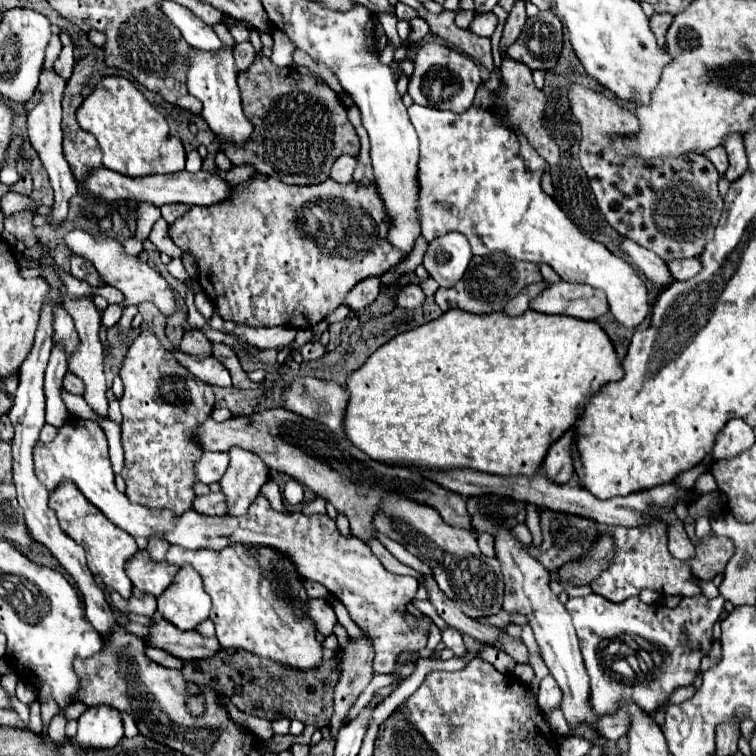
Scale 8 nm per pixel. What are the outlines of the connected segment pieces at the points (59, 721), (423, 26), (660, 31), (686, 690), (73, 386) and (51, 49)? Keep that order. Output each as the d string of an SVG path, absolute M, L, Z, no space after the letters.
M56 715L48 729L48 736L55 743L56 748L59 749L65 740L65 728L67 721L63 717L63 715Z
M421 17L411 19L409 25L411 25L411 33L409 33L409 41L411 43L419 43L419 41L423 41L429 35L429 25Z
M655 13L655 15L649 19L651 31L655 33L659 47L665 47L665 33L667 33L667 29L669 29L669 25L671 25L671 19L673 19L673 15L667 15L667 13L663 13L663 15L661 15L661 13Z
M691 684L686 687L681 687L675 690L668 699L669 705L679 704L687 699L690 699L695 693L695 688Z
M67 373L63 387L65 387L65 391L69 391L73 395L83 395L83 381L79 381L79 377L75 377L73 373Z
M53 34L49 40L49 45L47 46L45 52L44 68L52 69L54 62L58 58L62 49L62 44L58 35Z

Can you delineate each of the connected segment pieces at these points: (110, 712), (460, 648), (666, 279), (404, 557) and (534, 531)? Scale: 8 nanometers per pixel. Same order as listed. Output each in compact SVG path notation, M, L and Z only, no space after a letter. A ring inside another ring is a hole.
M111 705L89 707L79 717L79 731L73 739L75 749L111 749L123 739L121 713Z
M447 627L447 629L443 629L443 631L441 631L441 637L443 637L445 647L453 649L453 653L455 653L457 657L463 657L463 655L467 653L465 643L463 643L463 635L461 635L455 627Z
M621 237L619 239L619 249L629 255L631 263L655 285L669 285L673 279L669 275L669 269L665 265L665 261L661 261L661 257L657 257L655 253L651 253L649 249L643 249L641 245L635 245L635 241Z
M377 532L377 539L387 547L388 551L395 556L401 563L413 568L422 575L432 575L431 568L425 565L418 557L412 555L396 541L388 538L380 532Z
M526 503L526 525L528 526L533 540L532 545L539 546L542 543L542 532L537 507L531 503Z

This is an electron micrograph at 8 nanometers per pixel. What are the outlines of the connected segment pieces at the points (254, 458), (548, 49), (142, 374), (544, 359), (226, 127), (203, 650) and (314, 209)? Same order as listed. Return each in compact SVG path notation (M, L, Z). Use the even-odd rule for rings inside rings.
M233 447L229 455L229 469L219 483L227 497L229 515L243 515L259 495L261 485L269 479L269 469L255 451Z
M541 11L537 17L529 19L523 27L523 35L507 47L505 55L519 61L519 63L525 63L529 69L553 69L555 63L557 63L557 57L561 53L561 47L563 47L563 25L561 21L557 19L557 15L553 15L551 11Z
M149 329L141 331L129 347L119 377L125 385L121 397L125 449L125 467L121 473L127 483L125 495L147 509L185 513L193 507L193 487L199 481L195 479L195 461L203 457L203 447L199 445L195 431L211 417L215 405L213 389L187 373Z
M459 309L447 311L435 321L429 321L425 325L419 325L415 329L409 329L405 333L399 333L385 345L381 345L359 369L355 369L347 377L347 391L349 391L349 403L343 417L343 431L347 439L359 447L369 457L377 459L385 465L395 467L407 467L413 471L449 471L449 469L473 469L483 471L491 475L525 475L533 477L539 473L543 457L553 441L557 441L569 427L575 425L575 421L581 417L587 401L595 397L603 385L609 381L619 381L623 377L621 363L617 361L615 349L607 337L607 333L601 329L597 321L579 321L567 315L545 315L537 313L533 309L527 309L519 317L505 317L501 313L491 315L471 315Z
M221 45L221 49L213 55L209 51L191 49L187 53L187 89L193 97L197 97L203 103L201 117L207 121L211 131L229 143L243 145L243 141L249 139L253 127L243 115L241 109L241 97L237 87L237 69L235 69L235 45Z
M165 619L151 621L145 643L159 647L183 661L209 659L221 649L217 637L203 637L197 631L179 631Z
M255 175L215 205L193 205L169 227L169 235L183 251L191 251L199 261L199 283L217 305L223 319L247 323L251 327L299 327L307 329L335 311L345 295L365 277L381 277L399 265L407 253L395 249L387 233L391 217L377 195L377 185L341 185L327 179L319 185L287 185L277 177Z

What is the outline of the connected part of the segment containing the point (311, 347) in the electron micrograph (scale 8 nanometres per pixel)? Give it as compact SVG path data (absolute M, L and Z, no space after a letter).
M313 337L313 341L309 341L307 345L303 345L299 351L301 351L303 359L307 359L307 361L313 361L313 359L319 359L319 357L325 353L325 347L317 343L317 337Z

